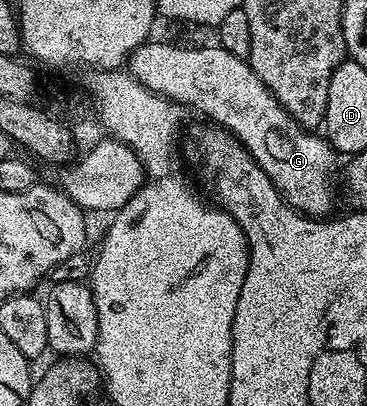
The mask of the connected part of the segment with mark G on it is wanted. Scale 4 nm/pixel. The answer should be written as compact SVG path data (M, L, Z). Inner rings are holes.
M146 41L140 43L129 55L127 70L130 75L135 76L140 83L147 89L167 97L172 103L179 103L186 108L194 107L201 115L206 115L206 120L220 125L229 131L241 142L242 145L251 153L251 157L271 177L275 189L279 192L282 199L293 208L300 211L303 215L310 217L325 217L330 214L333 207L333 182L338 182L339 167L337 171L337 160L339 155L334 151L332 145L320 134L314 133L310 128L296 123L279 105L279 101L255 77L255 73L249 67L248 62L233 54L227 53L219 45L213 47L176 47L173 43L153 43Z

